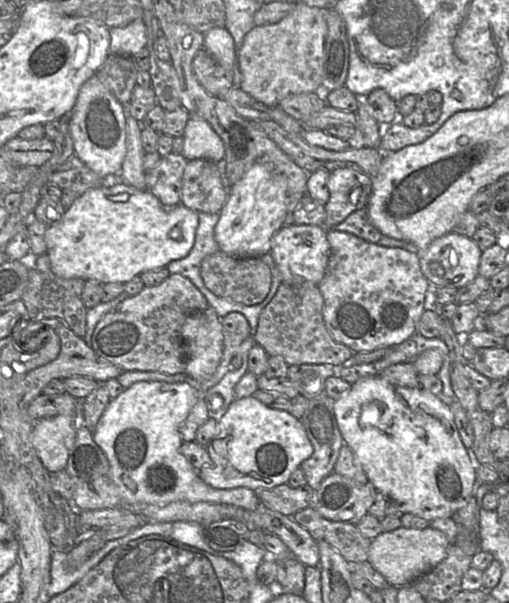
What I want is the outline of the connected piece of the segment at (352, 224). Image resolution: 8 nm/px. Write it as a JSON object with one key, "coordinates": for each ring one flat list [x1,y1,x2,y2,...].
{"coordinates":[[366,208,356,210,348,215,344,221,328,230,351,233,367,242,388,248,400,248,416,254,420,258,421,252,410,242,397,240,380,232,368,218]]}

